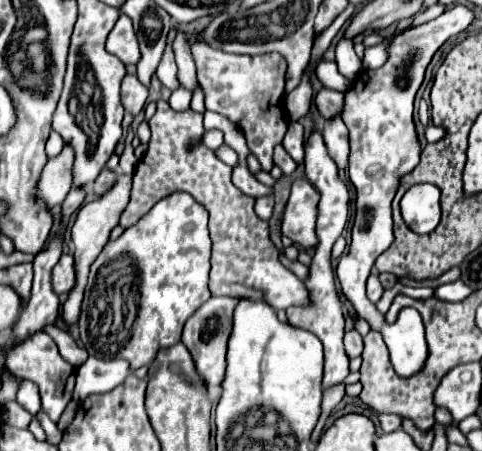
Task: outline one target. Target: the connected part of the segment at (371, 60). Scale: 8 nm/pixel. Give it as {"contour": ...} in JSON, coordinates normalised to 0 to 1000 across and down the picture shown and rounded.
{"contour":[[[797,89],[793,98],[784,98],[784,102],[776,102],[776,106],[759,106],[755,129],[751,129],[755,155],[780,155],[780,151],[788,151],[788,146],[801,137],[805,93],[809,93],[809,89]]]}

